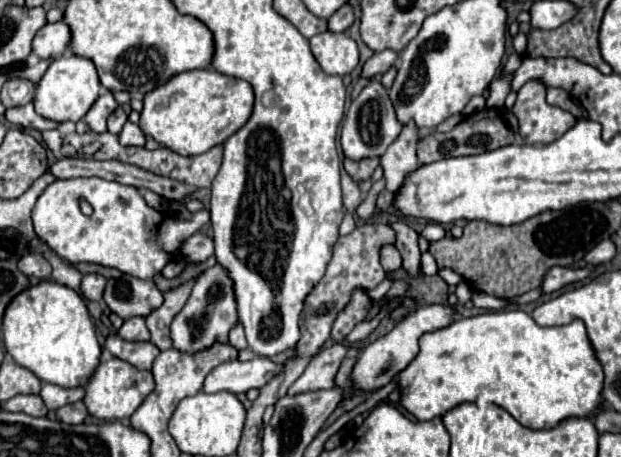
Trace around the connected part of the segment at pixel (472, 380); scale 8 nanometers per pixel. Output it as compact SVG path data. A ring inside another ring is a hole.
M520 309L490 311L484 315L458 319L450 327L432 331L420 339L420 353L398 375L400 381L400 403L418 421L442 417L446 411L460 403L494 403L504 407L518 423L528 429L552 429L568 417L596 417L604 409L602 385L604 371L594 353L594 347L586 335L582 319L574 319L560 327L540 327L536 321Z

